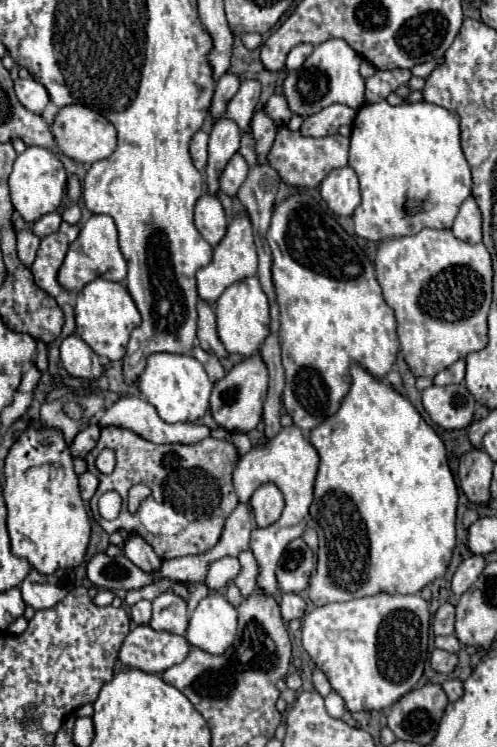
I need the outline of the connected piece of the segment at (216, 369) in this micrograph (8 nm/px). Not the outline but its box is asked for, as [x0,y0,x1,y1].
[192,346,224,382]

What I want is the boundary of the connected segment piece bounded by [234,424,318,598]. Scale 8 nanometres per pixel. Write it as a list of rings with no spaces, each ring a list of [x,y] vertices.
[[[298,426],[282,428],[274,438],[260,438],[256,446],[250,448],[248,454],[244,454],[238,460],[236,472],[234,472],[234,488],[240,502],[247,503],[253,492],[266,482],[272,482],[280,488],[284,494],[284,512],[278,518],[276,524],[270,524],[268,528],[256,528],[250,538],[250,550],[254,552],[254,558],[258,562],[258,578],[256,588],[262,590],[262,594],[278,598],[278,582],[274,576],[276,564],[288,546],[290,540],[302,536],[308,520],[308,506],[312,504],[312,492],[314,492],[314,478],[318,470],[318,452],[316,448],[304,438],[302,430]]]

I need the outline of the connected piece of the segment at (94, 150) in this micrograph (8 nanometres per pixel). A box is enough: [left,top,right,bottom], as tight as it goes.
[52,104,116,162]

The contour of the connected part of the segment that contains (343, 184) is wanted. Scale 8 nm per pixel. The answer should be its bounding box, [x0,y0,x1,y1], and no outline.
[320,166,360,216]

